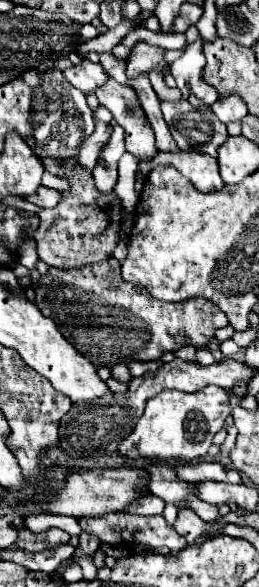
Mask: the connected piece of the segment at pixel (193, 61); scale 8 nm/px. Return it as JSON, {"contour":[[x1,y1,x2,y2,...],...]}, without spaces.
{"contour":[[198,37,192,45,188,45,184,55,170,65,170,73,176,79,176,85,182,91,184,99,196,97,206,105,212,105,220,95,218,91,214,91,214,87,208,87,208,83,202,79,204,65,206,59,202,55,202,39]]}

